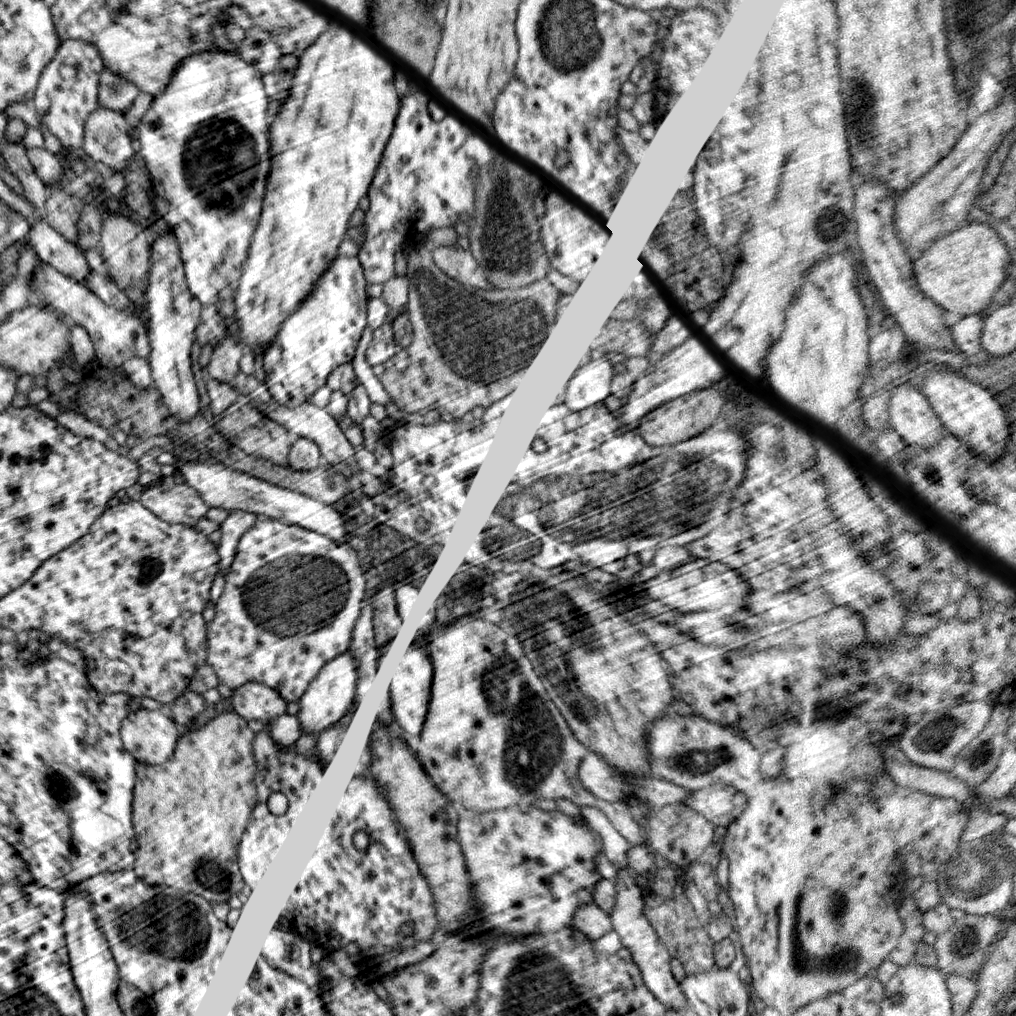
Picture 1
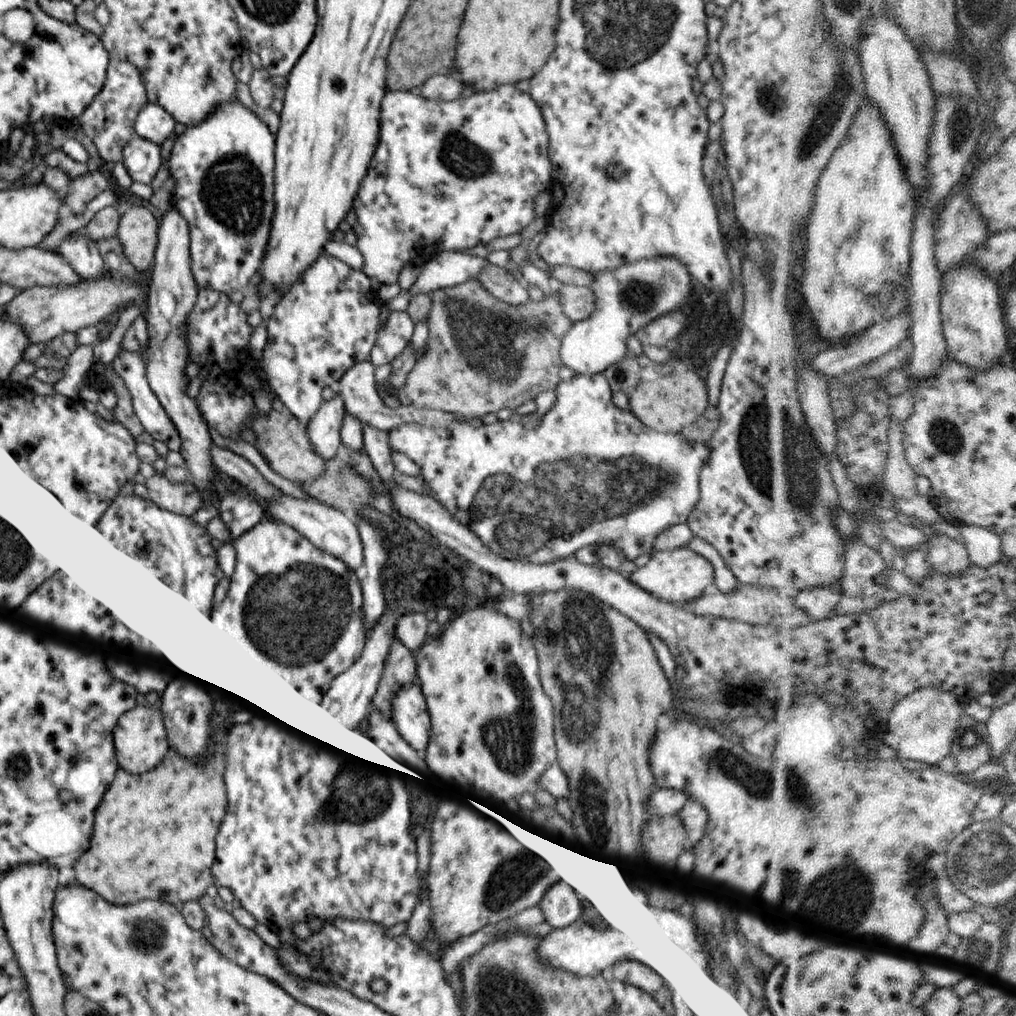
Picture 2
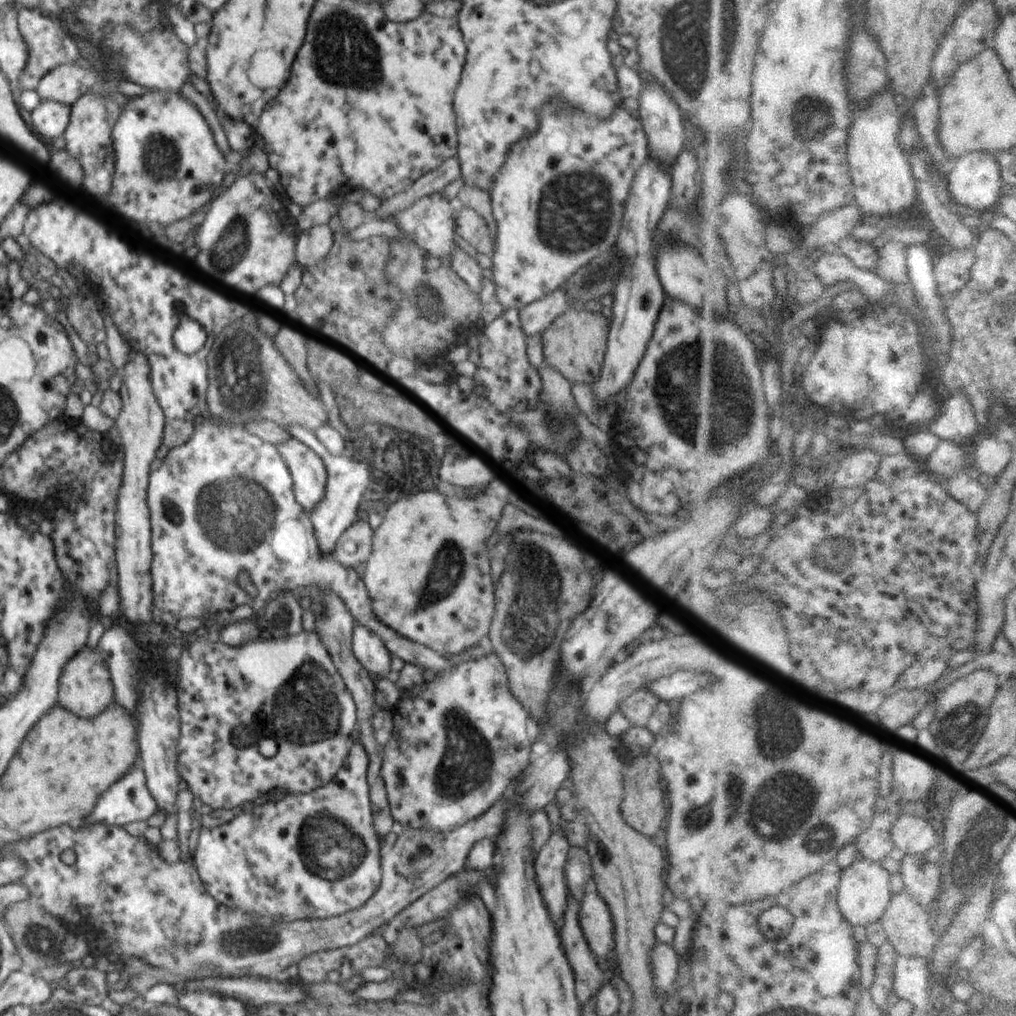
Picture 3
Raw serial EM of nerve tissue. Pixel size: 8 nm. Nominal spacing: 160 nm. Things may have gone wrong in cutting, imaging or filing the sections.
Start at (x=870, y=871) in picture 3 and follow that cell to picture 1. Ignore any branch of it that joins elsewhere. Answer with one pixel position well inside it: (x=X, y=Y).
(x=918, y=1003)

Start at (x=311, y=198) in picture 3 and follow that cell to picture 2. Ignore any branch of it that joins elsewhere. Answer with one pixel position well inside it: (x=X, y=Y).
(x=449, y=176)

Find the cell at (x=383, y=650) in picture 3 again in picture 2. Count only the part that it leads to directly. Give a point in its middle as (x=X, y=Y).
(x=410, y=713)

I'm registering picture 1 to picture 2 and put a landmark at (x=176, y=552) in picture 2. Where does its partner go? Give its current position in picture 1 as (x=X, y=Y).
(x=169, y=551)

